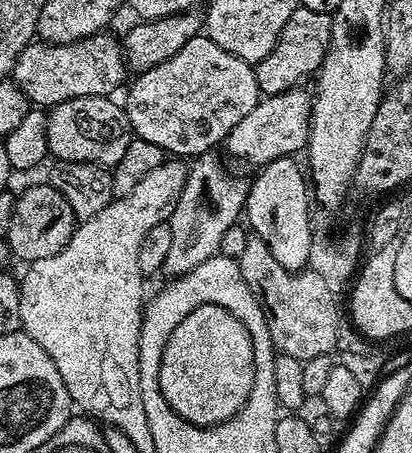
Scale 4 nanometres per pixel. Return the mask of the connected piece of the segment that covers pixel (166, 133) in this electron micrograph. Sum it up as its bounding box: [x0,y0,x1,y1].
[124,33,260,157]

